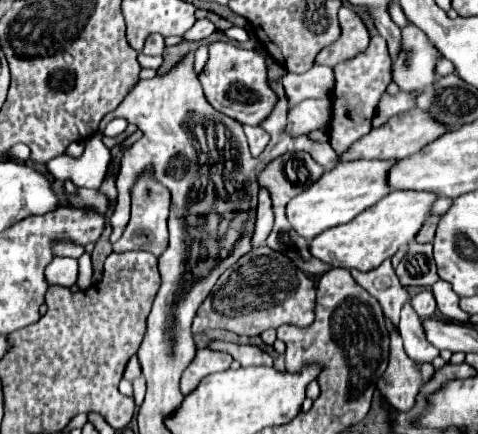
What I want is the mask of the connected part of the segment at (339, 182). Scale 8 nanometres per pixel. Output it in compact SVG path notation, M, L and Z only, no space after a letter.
M350 161L350 163L338 163L334 169L324 171L324 175L310 185L310 189L304 189L298 193L298 197L292 197L286 205L286 217L290 225L300 233L300 237L306 237L308 241L320 235L322 231L342 225L346 221L352 221L358 213L372 207L378 199L390 193L390 187L386 185L386 173L396 161Z

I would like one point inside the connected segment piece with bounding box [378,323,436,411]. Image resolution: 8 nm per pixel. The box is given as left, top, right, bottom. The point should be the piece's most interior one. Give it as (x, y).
(403, 378)

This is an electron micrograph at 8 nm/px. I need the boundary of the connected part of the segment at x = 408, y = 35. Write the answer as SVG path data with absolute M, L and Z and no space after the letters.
M408 23L402 29L402 53L392 65L392 79L402 91L422 91L434 81L438 51L426 35Z

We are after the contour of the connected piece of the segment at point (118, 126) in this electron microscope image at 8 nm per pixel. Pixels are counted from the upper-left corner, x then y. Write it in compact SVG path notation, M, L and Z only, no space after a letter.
M114 119L114 121L110 121L108 125L106 125L106 129L102 131L106 137L116 137L116 135L120 135L124 129L126 129L126 121L124 119Z

